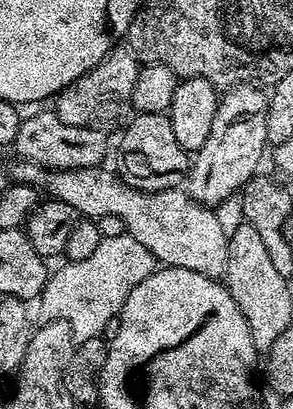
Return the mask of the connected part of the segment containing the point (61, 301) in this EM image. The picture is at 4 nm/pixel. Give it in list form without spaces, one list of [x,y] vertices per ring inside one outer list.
[[[129,233],[101,239],[98,249],[88,258],[66,261],[50,275],[37,299],[35,316],[41,324],[65,321],[72,328],[76,343],[100,337],[107,324],[120,315],[131,290],[143,282],[157,266],[157,261],[138,239]]]

